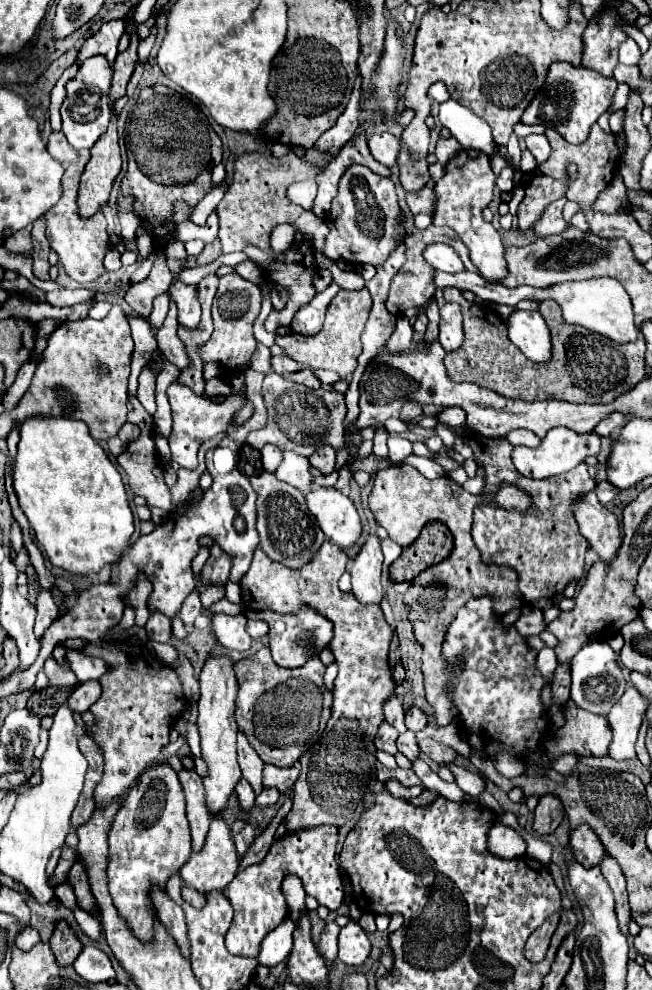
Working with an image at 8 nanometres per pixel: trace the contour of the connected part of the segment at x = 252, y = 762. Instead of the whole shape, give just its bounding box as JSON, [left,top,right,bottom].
[238,730,264,794]

